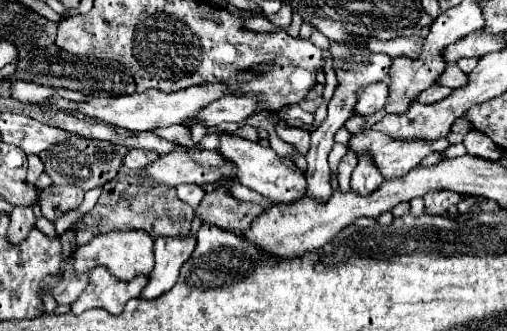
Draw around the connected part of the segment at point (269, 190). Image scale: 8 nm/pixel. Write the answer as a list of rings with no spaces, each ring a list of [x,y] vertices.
[[[224,135],[220,139],[218,151],[228,161],[232,161],[236,165],[236,169],[238,169],[236,179],[242,185],[258,191],[262,197],[270,199],[272,203],[276,203],[276,205],[290,205],[290,203],[300,201],[306,195],[306,175],[304,175],[304,171],[300,171],[290,159],[278,157],[270,147],[262,147],[260,143],[252,143],[252,141],[240,139],[240,137]]]

